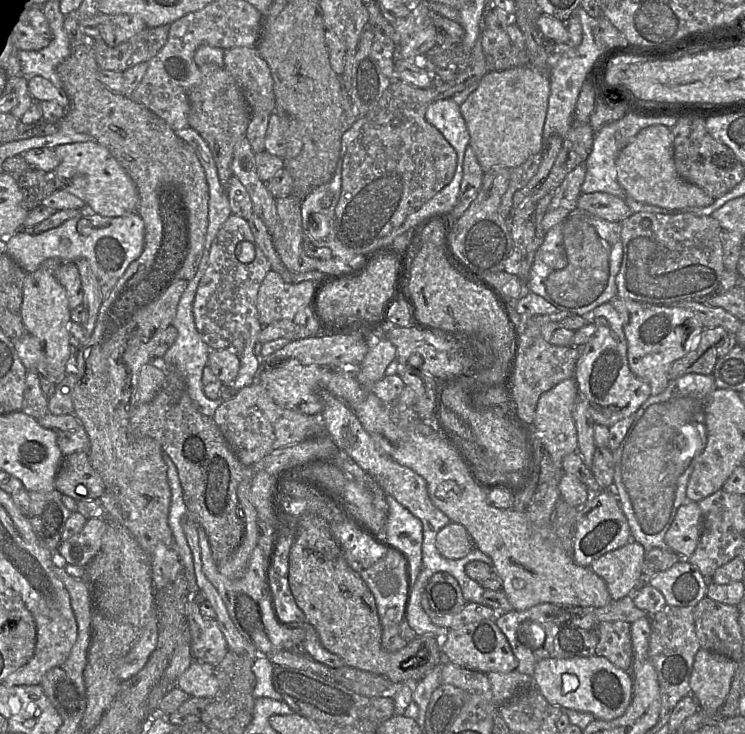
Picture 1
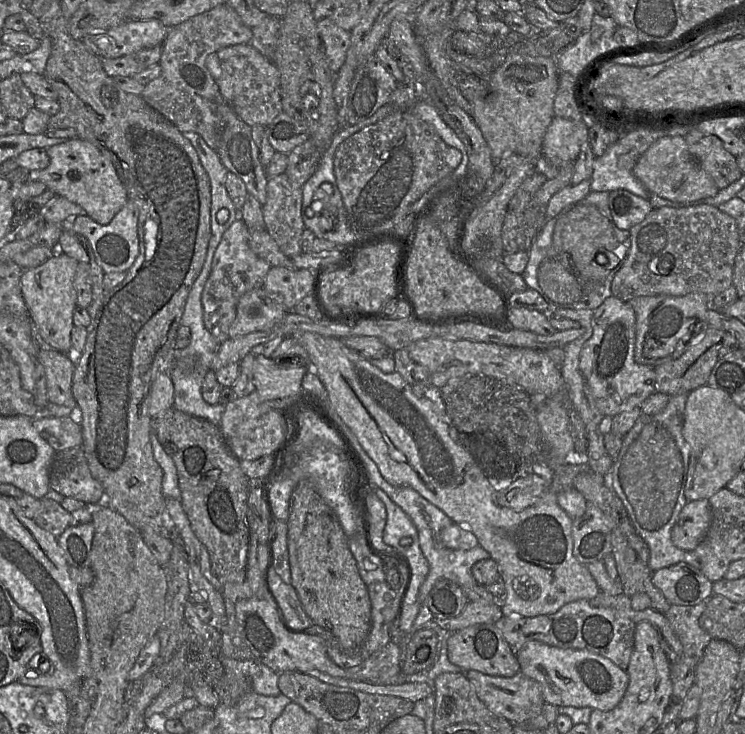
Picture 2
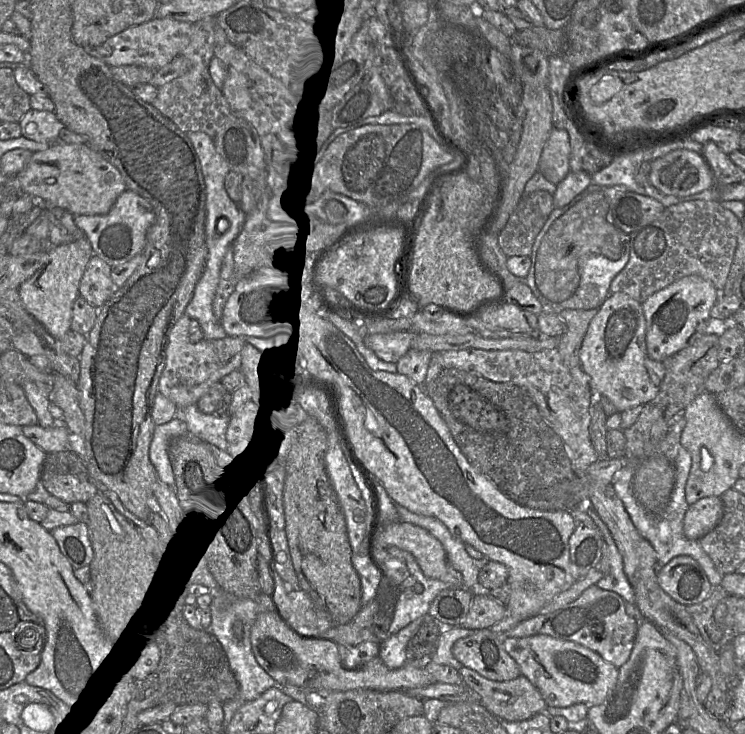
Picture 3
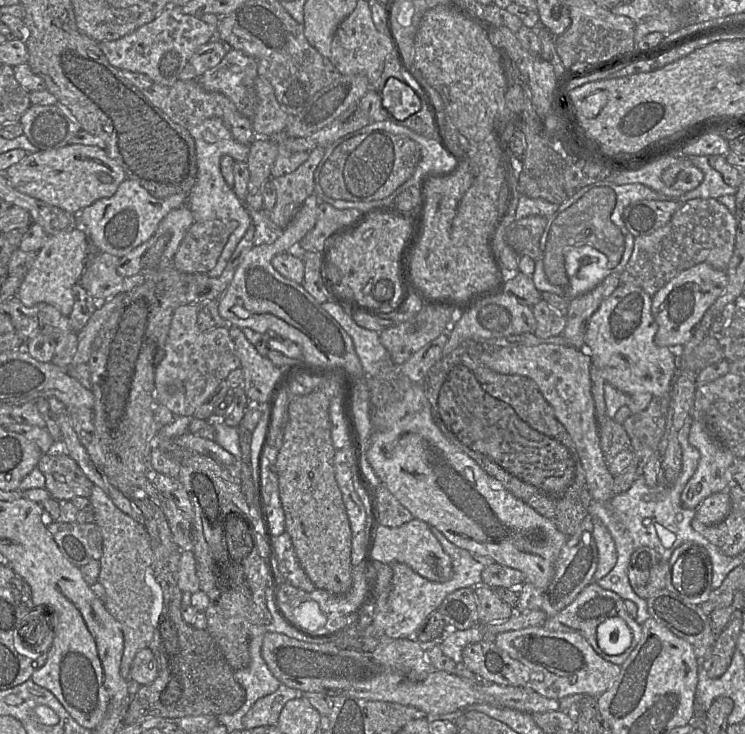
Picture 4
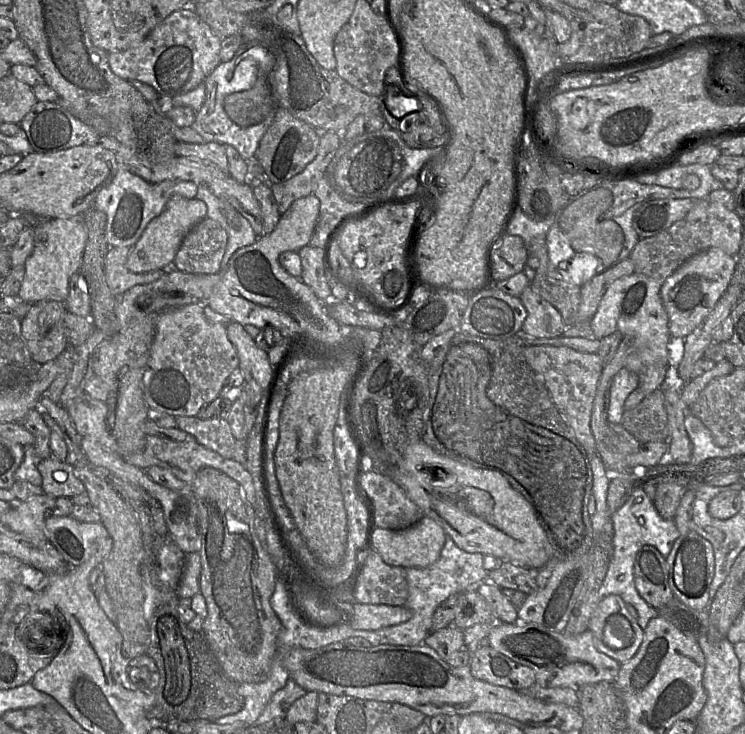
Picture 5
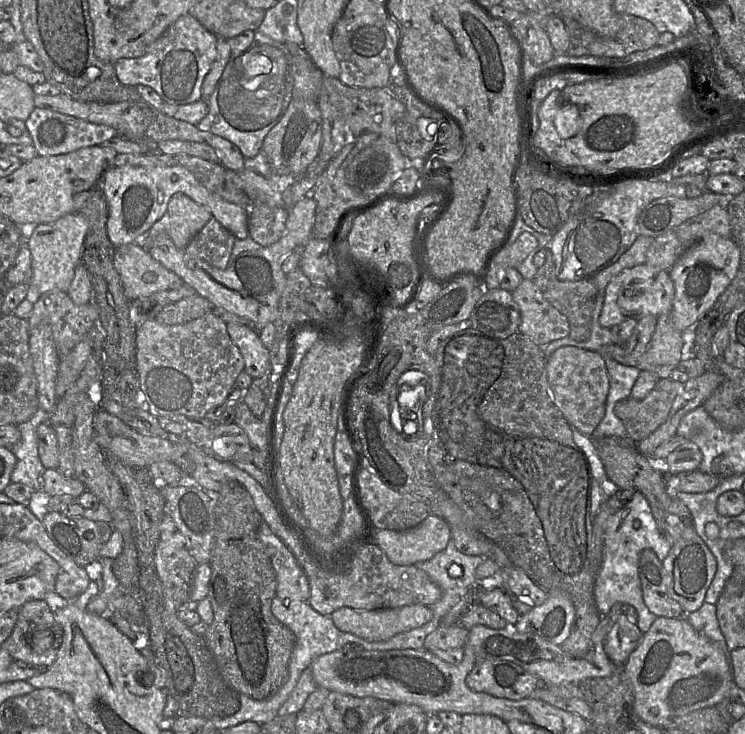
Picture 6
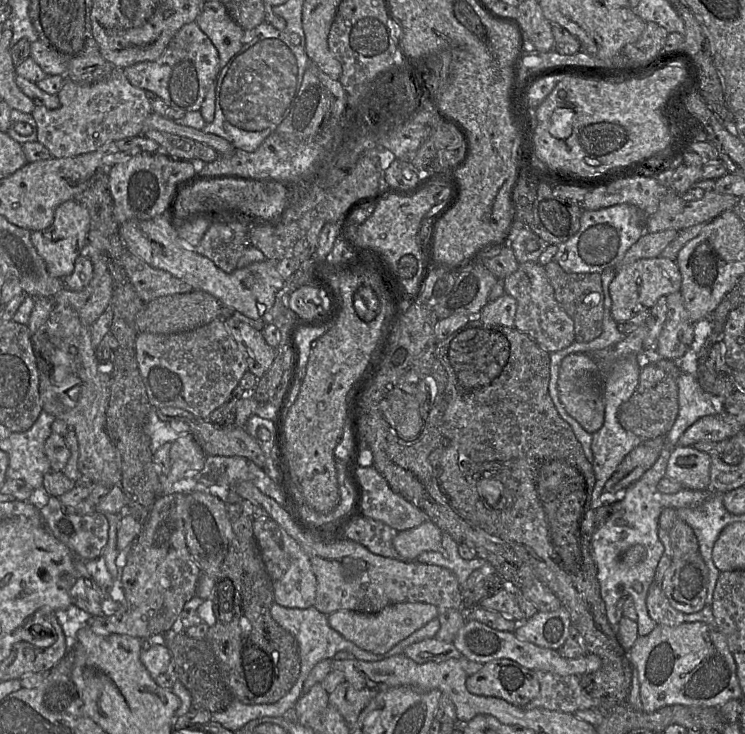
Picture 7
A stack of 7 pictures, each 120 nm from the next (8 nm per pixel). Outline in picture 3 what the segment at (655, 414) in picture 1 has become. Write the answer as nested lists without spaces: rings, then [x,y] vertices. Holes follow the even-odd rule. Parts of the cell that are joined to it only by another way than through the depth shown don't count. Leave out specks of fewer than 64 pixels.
[[[679,415],[659,443],[643,450],[640,455],[624,458],[624,465],[615,474],[612,484],[634,526],[655,549],[658,567],[664,567],[674,557],[691,556],[701,565],[710,583],[716,588],[720,587],[724,576],[718,572],[699,540],[688,539],[683,531],[684,517],[690,507],[685,498],[685,487],[692,465],[689,451],[681,444],[685,426],[684,415]]]

